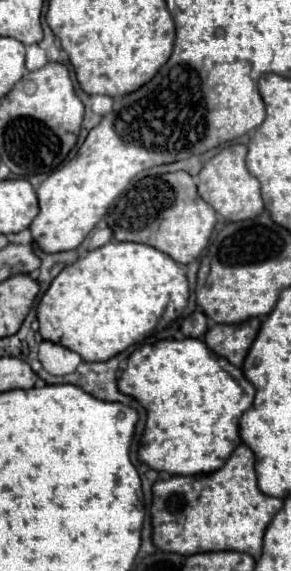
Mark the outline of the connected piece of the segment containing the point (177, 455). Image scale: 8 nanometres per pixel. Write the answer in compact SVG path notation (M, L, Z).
M193 337L181 341L165 339L137 347L127 361L125 373L119 377L119 391L135 397L147 409L147 427L141 437L139 459L149 467L171 475L199 475L223 467L231 451L241 443L239 417L251 407L255 397L255 387L239 367L215 355L201 339Z

